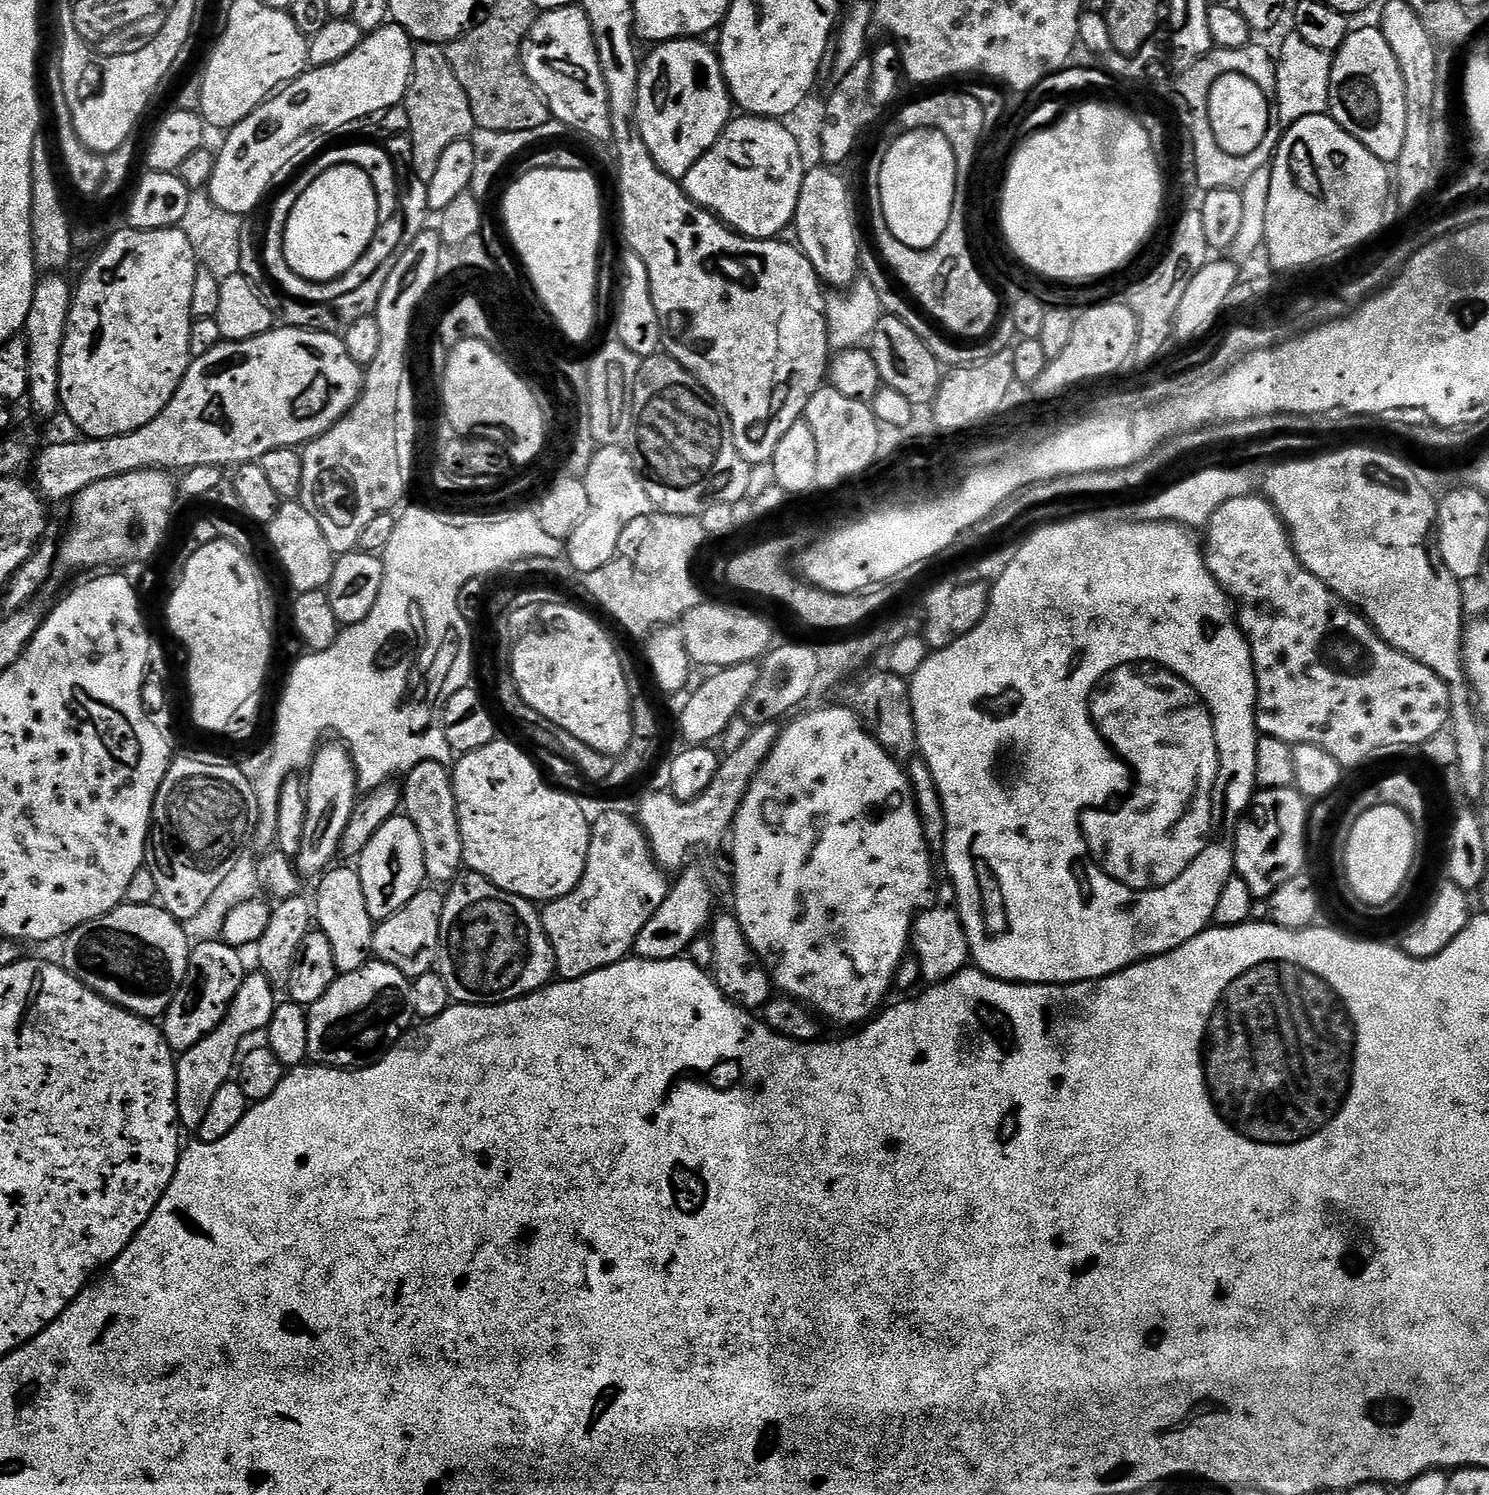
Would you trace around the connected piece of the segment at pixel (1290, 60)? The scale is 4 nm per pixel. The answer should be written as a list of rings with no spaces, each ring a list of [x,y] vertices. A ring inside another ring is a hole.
[[[1289,34],[1284,45],[1278,49],[1276,61],[1278,86],[1274,97],[1274,112],[1281,125],[1287,126],[1302,118],[1323,116],[1328,112],[1328,95],[1330,94],[1330,70],[1332,56],[1318,50],[1318,46],[1310,46],[1295,34]]]

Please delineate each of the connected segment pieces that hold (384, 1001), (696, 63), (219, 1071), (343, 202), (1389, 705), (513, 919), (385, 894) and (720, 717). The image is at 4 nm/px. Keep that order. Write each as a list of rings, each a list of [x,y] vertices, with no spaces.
[[[373,959],[367,964],[363,964],[358,970],[345,972],[337,975],[335,982],[318,998],[318,1002],[307,1009],[308,1014],[308,1060],[313,1064],[322,1064],[329,1068],[366,1068],[370,1064],[375,1064],[409,1028],[413,1027],[414,1017],[412,1014],[412,1003],[410,994],[412,993],[412,980],[402,974],[402,970],[394,970],[394,966],[383,964],[380,960]]]
[[[685,38],[683,40],[667,40],[664,44],[655,45],[651,49],[652,53],[647,57],[643,57],[640,66],[640,77],[638,78],[638,90],[636,91],[636,121],[638,122],[638,130],[642,134],[642,142],[646,142],[646,150],[650,150],[650,158],[654,158],[654,162],[661,170],[673,180],[683,181],[684,175],[689,168],[694,166],[694,162],[698,158],[702,158],[702,154],[706,154],[706,150],[710,150],[710,146],[714,146],[716,139],[722,134],[722,130],[727,126],[728,121],[734,116],[734,101],[728,95],[728,83],[724,81],[724,71],[720,65],[720,57],[717,49],[712,48],[700,38]]]
[[[254,970],[245,975],[238,988],[231,1006],[222,1023],[202,1038],[192,1048],[181,1053],[176,1060],[175,1070],[175,1100],[176,1109],[179,1112],[179,1125],[185,1130],[197,1131],[211,1105],[211,1099],[221,1086],[226,1084],[235,1071],[238,1057],[239,1044],[244,1036],[252,1032],[266,1030],[276,1009],[278,998],[274,996],[274,984],[263,972]]]
[[[333,163],[331,167],[301,190],[292,208],[287,209],[288,220],[284,223],[284,257],[290,270],[315,284],[346,277],[382,221],[374,182],[370,182],[366,170],[353,164]]]
[[[1253,494],[1234,498],[1222,506],[1208,519],[1206,533],[1208,541],[1205,539],[1202,544],[1204,561],[1208,564],[1208,569],[1214,574],[1216,581],[1224,587],[1225,592],[1234,601],[1238,609],[1238,623],[1241,632],[1248,637],[1248,645],[1252,648],[1252,660],[1256,663],[1256,730],[1260,736],[1278,738],[1282,742],[1290,745],[1309,744],[1310,746],[1322,746],[1326,754],[1332,755],[1345,770],[1354,770],[1357,760],[1361,760],[1373,748],[1383,747],[1389,744],[1392,747],[1406,746],[1412,748],[1416,745],[1423,746],[1426,741],[1434,737],[1446,728],[1450,720],[1448,711],[1448,687],[1422,662],[1394,650],[1385,642],[1376,629],[1349,605],[1345,604],[1335,592],[1331,592],[1310,570],[1304,568],[1304,563],[1296,557],[1295,550],[1292,549],[1292,541],[1289,537],[1284,521],[1276,513],[1276,509],[1263,495]]]
[[[464,870],[452,881],[444,897],[438,971],[453,1001],[461,1004],[503,1004],[505,1000],[517,1000],[519,996],[528,996],[553,983],[557,975],[556,955],[533,901],[494,886],[476,872]]]
[[[403,814],[382,822],[358,858],[358,871],[366,894],[366,910],[370,910],[373,922],[390,918],[390,914],[402,910],[402,906],[406,906],[406,902],[410,902],[410,898],[414,898],[426,884],[422,838],[418,838],[414,822]]]
[[[755,663],[735,664],[729,668],[721,668],[713,671],[691,693],[693,695],[684,704],[680,712],[680,736],[688,746],[704,746],[712,739],[723,737],[726,726],[734,717],[744,711],[746,698],[750,696],[750,690],[754,690],[754,682],[758,682],[759,667]]]

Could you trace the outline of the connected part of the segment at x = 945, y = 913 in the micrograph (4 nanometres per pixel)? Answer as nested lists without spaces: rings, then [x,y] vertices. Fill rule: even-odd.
[[[944,882],[935,893],[931,910],[921,911],[912,921],[910,948],[920,967],[920,979],[925,985],[935,986],[946,982],[969,967],[968,940],[962,935],[963,931],[962,918],[956,905],[956,888],[952,883]]]

